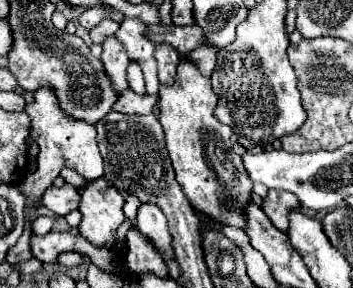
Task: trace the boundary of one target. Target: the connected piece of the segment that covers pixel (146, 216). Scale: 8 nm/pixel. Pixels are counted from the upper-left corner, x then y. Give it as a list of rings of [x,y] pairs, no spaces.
[[[142,203],[138,207],[138,215],[136,215],[136,227],[140,233],[144,233],[162,253],[170,255],[174,259],[172,247],[170,247],[170,233],[168,233],[168,225],[166,225],[166,217],[162,213],[162,209],[154,203]]]

